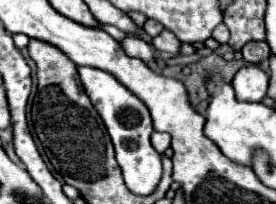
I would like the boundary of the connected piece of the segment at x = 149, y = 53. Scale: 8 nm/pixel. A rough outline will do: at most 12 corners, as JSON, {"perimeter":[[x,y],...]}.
{"perimeter":[[139,37],[121,41],[127,55],[145,63],[159,55],[153,45]]}

